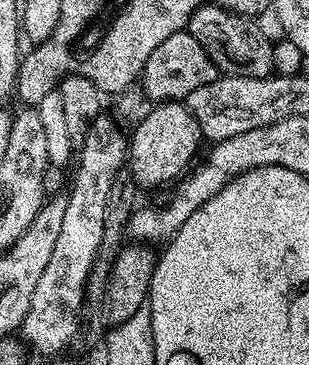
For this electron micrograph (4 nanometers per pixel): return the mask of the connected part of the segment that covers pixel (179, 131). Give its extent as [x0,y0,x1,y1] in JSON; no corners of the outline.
[128,100,204,188]

